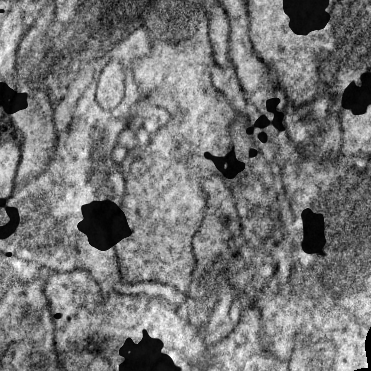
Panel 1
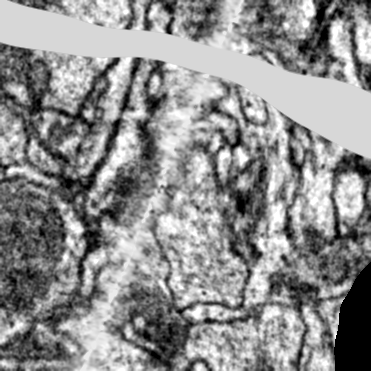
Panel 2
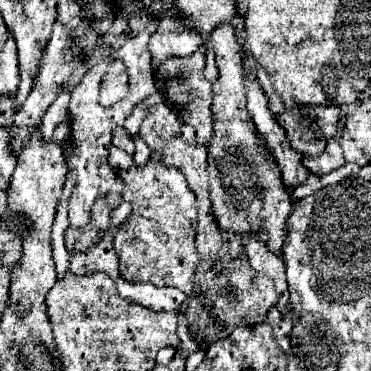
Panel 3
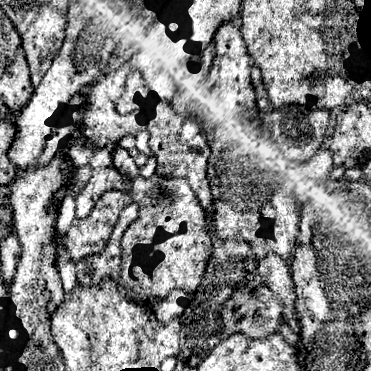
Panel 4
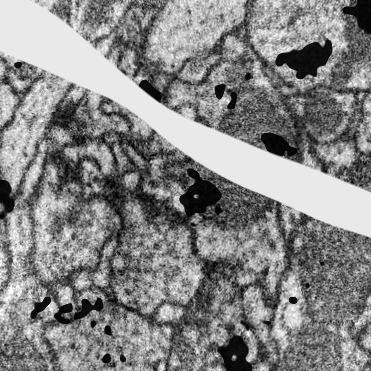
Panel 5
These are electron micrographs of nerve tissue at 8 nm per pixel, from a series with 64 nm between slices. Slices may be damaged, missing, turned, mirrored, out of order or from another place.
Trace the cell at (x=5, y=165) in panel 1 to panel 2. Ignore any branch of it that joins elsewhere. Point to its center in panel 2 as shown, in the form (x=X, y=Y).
(x=349, y=192)

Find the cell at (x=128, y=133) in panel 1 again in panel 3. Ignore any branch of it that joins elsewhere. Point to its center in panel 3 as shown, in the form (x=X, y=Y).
(x=123, y=140)

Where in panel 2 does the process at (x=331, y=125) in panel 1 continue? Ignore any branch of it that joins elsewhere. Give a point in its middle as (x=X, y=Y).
(x=37, y=156)

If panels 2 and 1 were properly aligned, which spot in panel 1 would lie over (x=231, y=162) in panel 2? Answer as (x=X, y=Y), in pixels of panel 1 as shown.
(x=133, y=143)

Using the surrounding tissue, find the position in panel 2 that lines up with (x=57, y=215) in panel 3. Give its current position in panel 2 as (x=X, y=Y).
(x=294, y=257)

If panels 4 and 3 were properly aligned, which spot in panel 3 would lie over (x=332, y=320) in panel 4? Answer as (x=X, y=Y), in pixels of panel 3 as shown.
(x=317, y=314)

